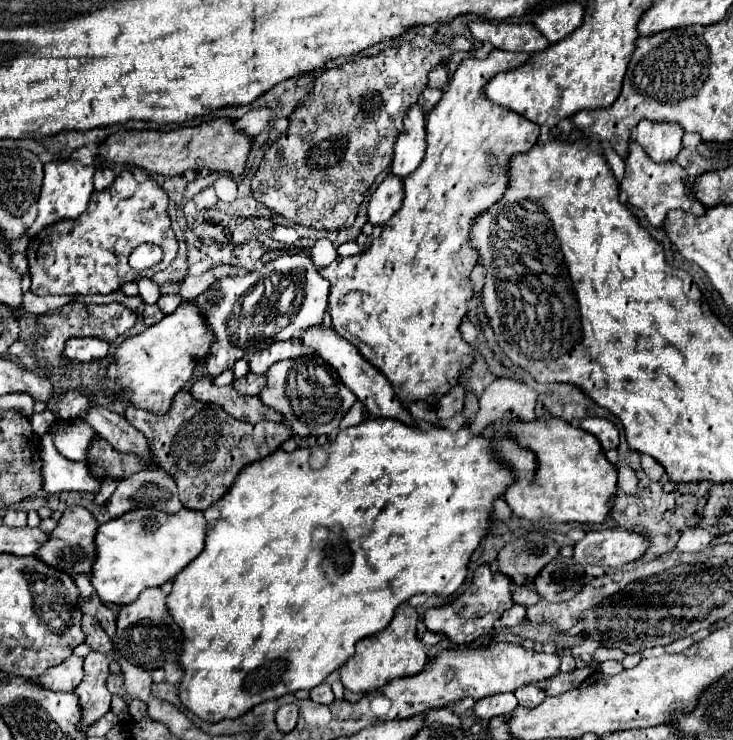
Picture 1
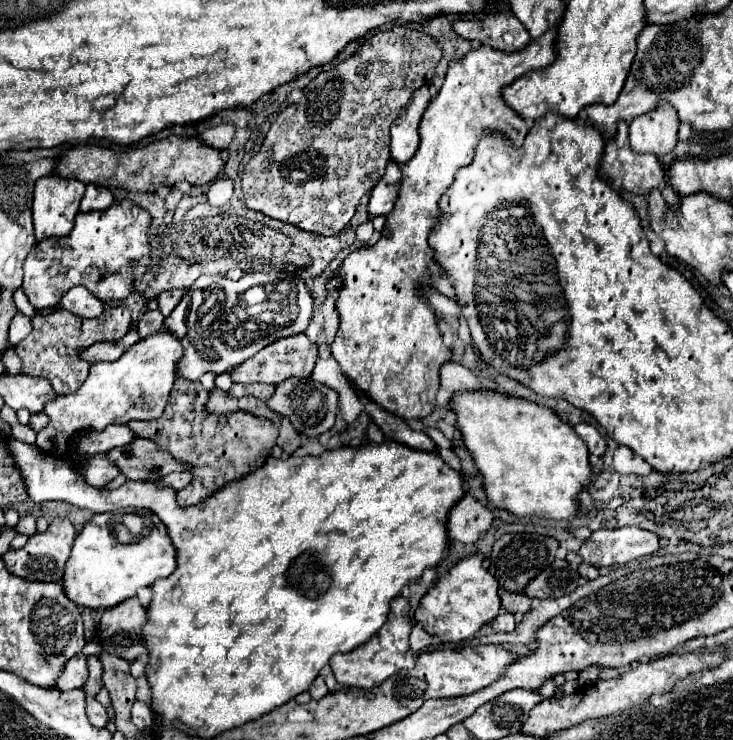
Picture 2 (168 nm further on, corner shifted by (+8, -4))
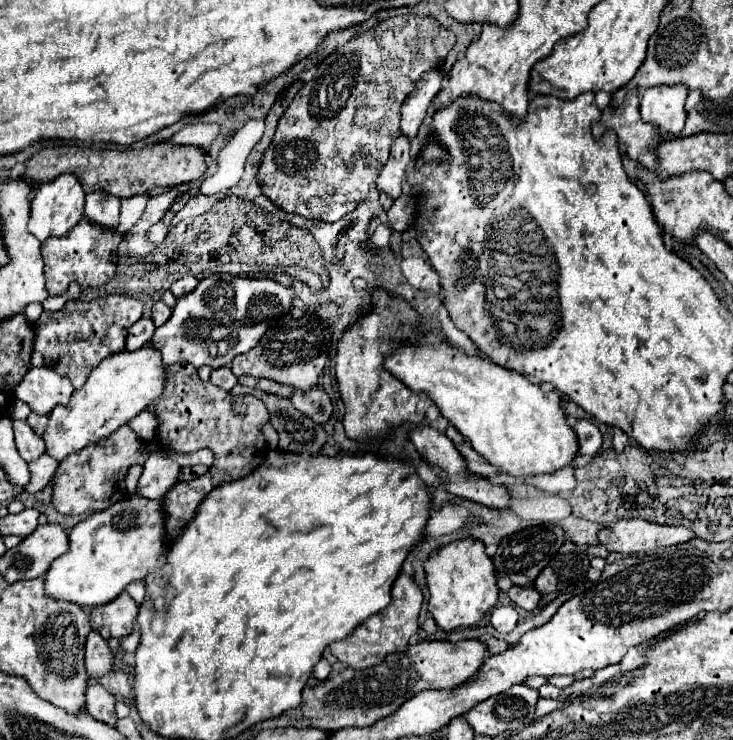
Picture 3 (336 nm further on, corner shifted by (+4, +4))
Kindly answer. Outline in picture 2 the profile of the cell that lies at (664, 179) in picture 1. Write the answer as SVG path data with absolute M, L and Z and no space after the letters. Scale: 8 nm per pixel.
M624 120L618 122L618 134L614 140L608 140L606 142L606 148L604 148L604 156L602 156L602 164L600 164L600 176L614 184L618 190L626 190L626 192L632 192L632 194L638 194L638 196L650 196L650 192L654 188L658 188L668 204L670 210L676 210L680 206L680 196L674 192L674 188L668 184L668 178L666 178L666 172L664 172L664 166L660 164L660 160L654 156L654 154L636 154L630 150L630 144L628 144L628 124Z

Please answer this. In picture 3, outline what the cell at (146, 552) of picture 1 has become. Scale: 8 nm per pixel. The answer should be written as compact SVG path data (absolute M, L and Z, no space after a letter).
M128 496L104 512L96 512L88 516L70 530L68 540L70 540L68 552L56 558L48 568L44 576L44 584L46 584L44 588L46 588L46 596L64 602L74 602L78 606L108 604L108 600L114 600L130 582L144 580L146 574L150 574L156 568L162 568L166 564L166 554L168 554L164 514L160 510L160 502L144 496Z

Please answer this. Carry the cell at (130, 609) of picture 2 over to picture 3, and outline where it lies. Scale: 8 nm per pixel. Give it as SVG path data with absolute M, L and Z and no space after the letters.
M128 592L116 596L116 600L96 606L90 614L90 626L104 638L124 638L132 632L132 622L138 616L138 604L130 598Z

